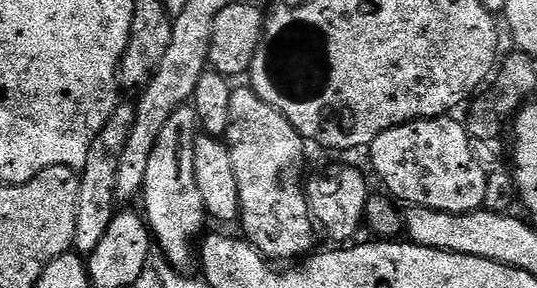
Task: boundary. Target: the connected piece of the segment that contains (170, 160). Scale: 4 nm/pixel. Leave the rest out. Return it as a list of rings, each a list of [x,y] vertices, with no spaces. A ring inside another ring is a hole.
[[[190,104],[182,105],[165,128],[161,139],[153,147],[149,168],[145,171],[145,183],[141,194],[142,212],[147,228],[151,230],[157,249],[167,256],[170,268],[191,271],[197,265],[197,242],[204,236],[203,224],[209,221],[207,208],[197,191],[197,171],[193,171],[193,151],[195,141],[201,136],[199,117]]]

